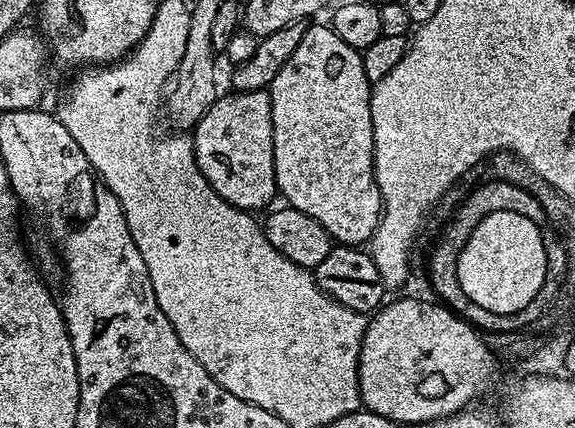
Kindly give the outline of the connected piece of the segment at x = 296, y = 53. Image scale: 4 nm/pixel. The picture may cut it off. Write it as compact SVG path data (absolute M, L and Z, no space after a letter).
M325 23L307 27L306 33L300 39L300 44L293 51L284 66L280 67L275 80L269 84L270 101L272 102L272 134L274 135L274 177L276 192L283 196L289 207L300 210L300 214L308 214L308 218L316 218L324 230L328 230L331 241L342 246L362 246L373 236L378 219L382 217L382 197L378 194L376 174L374 173L374 135L372 134L372 110L370 109L370 90L372 82L364 74L362 53L357 48L348 46L334 33L334 29Z

